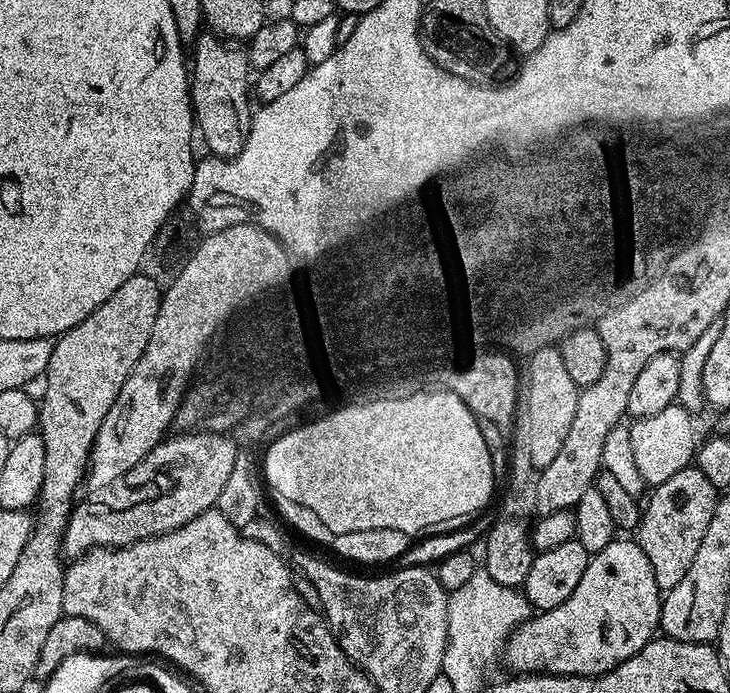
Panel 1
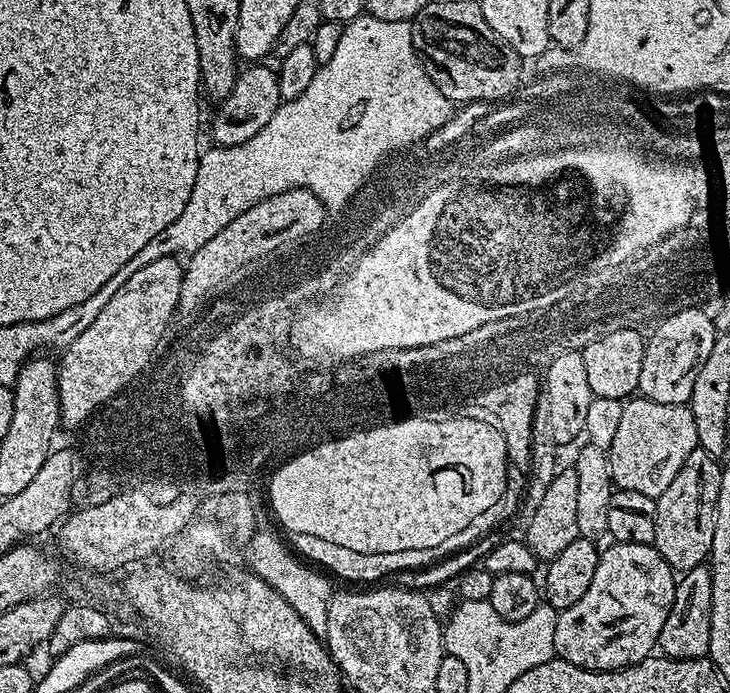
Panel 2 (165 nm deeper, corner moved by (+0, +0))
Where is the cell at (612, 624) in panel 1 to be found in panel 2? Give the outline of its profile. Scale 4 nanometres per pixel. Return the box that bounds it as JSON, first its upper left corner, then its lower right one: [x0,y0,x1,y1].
[554,542,678,672]

